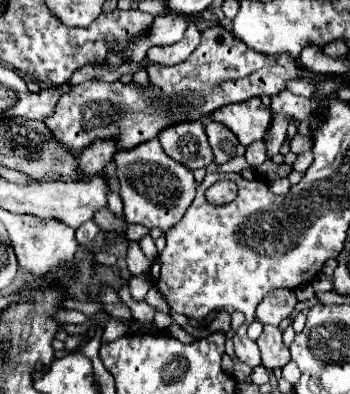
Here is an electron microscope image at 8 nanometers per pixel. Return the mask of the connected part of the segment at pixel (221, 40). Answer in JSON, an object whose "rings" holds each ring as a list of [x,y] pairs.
{"rings":[[[221,26],[207,28],[197,50],[177,66],[151,66],[149,78],[157,90],[141,90],[135,84],[123,82],[83,82],[71,92],[65,92],[55,108],[55,114],[45,120],[51,132],[65,146],[81,152],[97,138],[117,138],[117,148],[133,148],[151,140],[161,128],[185,120],[201,120],[221,106],[249,100],[253,96],[273,96],[285,90],[289,80],[303,74],[301,60],[281,54],[265,56],[245,48],[229,30]]]}

